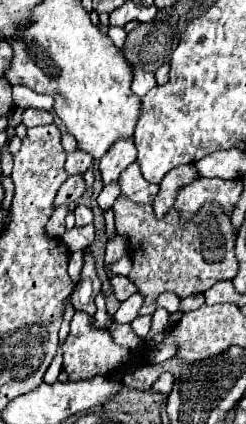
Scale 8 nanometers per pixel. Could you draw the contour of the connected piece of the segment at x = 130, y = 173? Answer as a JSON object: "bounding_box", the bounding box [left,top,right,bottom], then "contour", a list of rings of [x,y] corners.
{"bounding_box":[119,162,159,204],"contour":[[[137,162],[131,164],[129,168],[125,168],[125,172],[121,172],[119,184],[121,184],[121,194],[137,204],[153,204],[153,200],[159,192],[157,184],[151,184],[143,178]]]}

